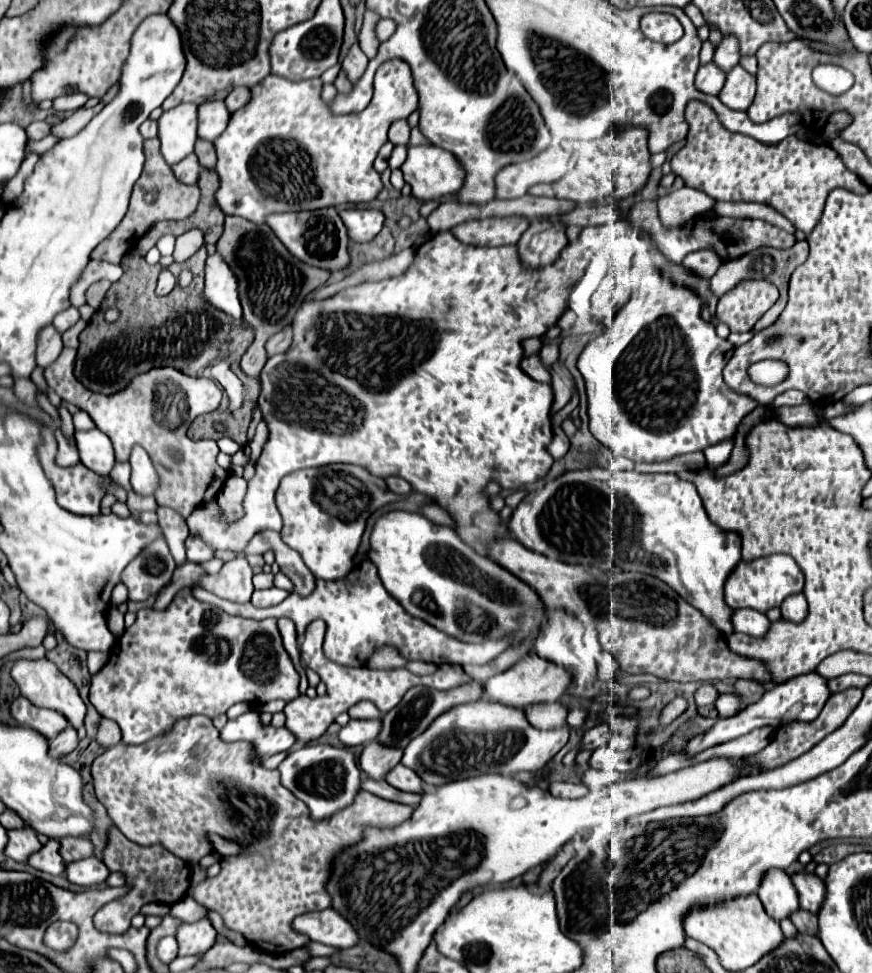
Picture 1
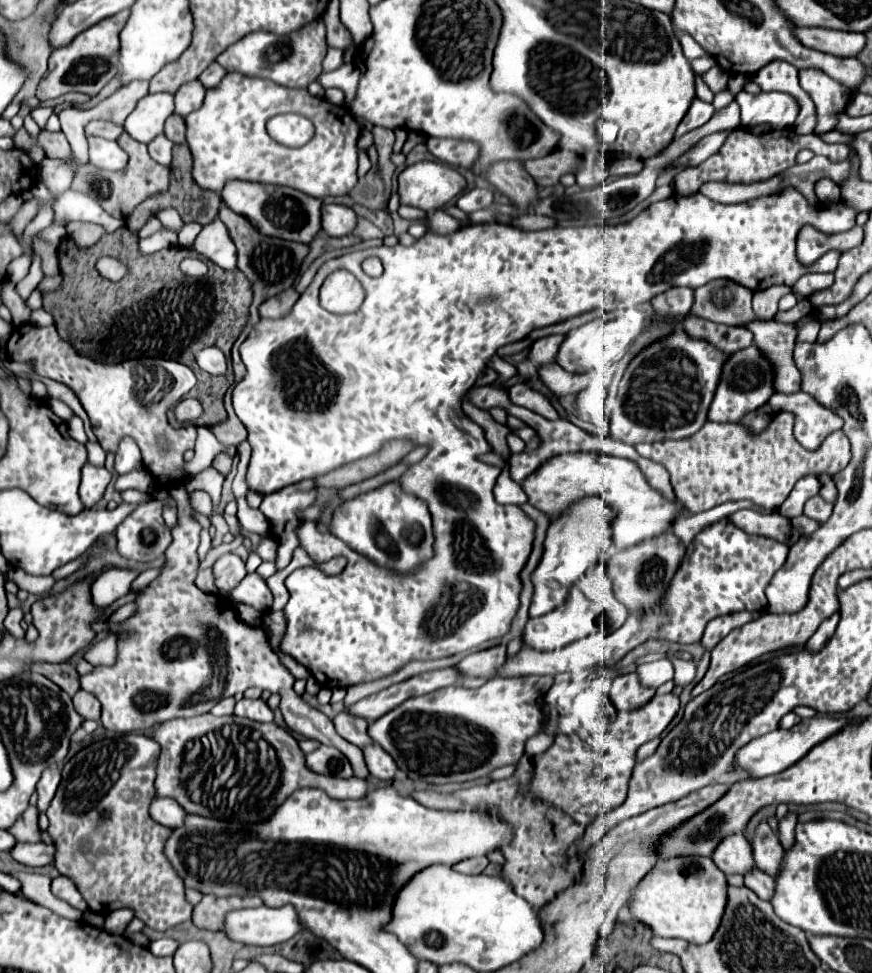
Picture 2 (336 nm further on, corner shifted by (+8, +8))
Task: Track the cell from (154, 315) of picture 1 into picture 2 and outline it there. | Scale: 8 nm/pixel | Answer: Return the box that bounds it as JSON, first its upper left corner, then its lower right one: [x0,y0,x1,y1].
[43,227,253,427]

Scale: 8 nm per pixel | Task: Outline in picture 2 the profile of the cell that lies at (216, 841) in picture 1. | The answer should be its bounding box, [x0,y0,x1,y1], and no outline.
[149,797,185,827]

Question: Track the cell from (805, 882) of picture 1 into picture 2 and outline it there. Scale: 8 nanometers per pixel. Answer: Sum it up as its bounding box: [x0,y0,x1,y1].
[751,821,785,877]

